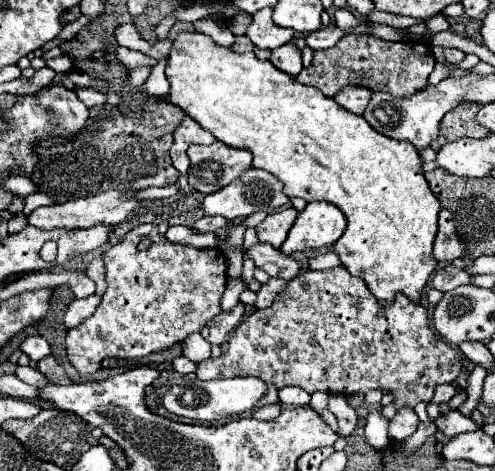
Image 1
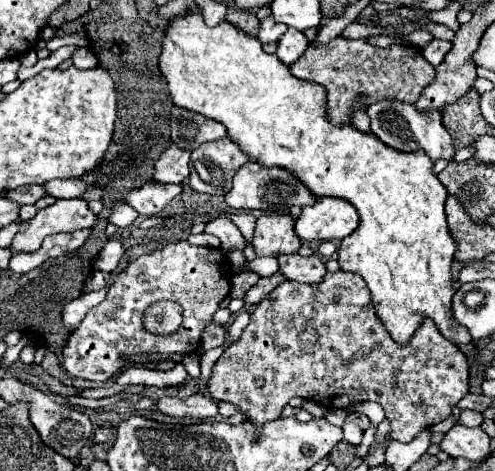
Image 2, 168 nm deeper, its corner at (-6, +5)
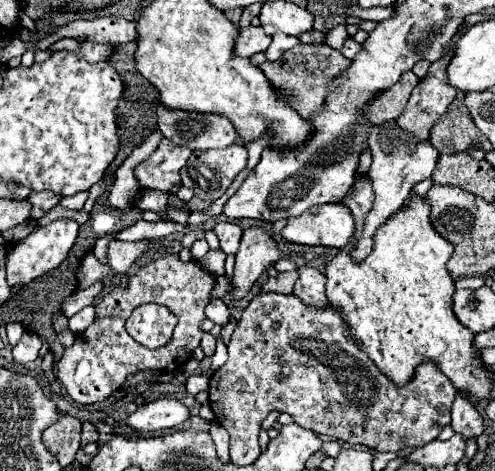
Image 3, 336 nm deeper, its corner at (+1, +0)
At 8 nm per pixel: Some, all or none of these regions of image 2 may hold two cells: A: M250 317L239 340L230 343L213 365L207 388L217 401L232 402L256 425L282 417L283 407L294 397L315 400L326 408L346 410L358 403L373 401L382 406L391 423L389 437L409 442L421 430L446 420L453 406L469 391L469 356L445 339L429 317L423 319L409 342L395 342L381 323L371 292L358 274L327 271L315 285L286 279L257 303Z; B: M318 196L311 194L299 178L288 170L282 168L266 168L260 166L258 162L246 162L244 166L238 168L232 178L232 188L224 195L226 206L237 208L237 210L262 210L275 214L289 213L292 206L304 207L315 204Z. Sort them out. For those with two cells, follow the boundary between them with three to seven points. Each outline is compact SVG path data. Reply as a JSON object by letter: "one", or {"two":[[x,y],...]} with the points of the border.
{"A":"one","B":"one"}

